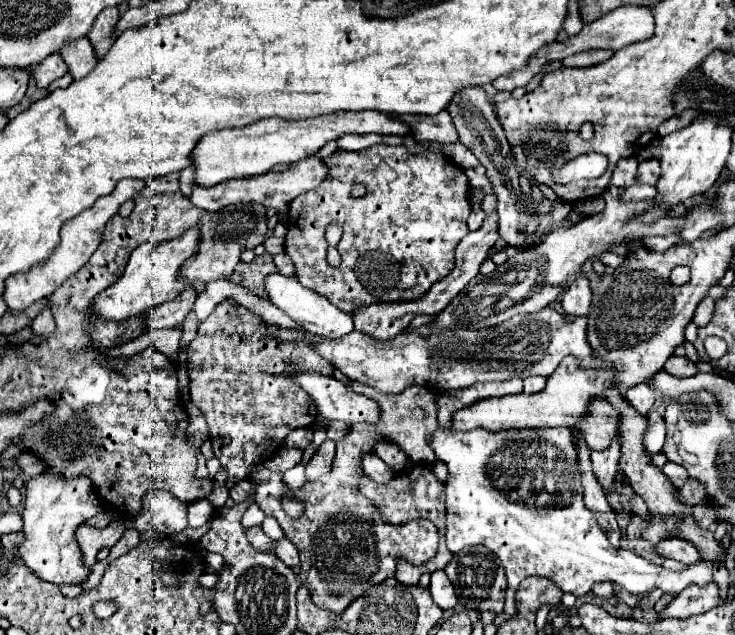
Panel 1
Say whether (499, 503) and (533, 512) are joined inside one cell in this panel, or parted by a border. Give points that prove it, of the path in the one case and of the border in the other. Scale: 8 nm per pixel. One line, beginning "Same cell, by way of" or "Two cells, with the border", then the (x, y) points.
Same cell, by way of (515, 512)

